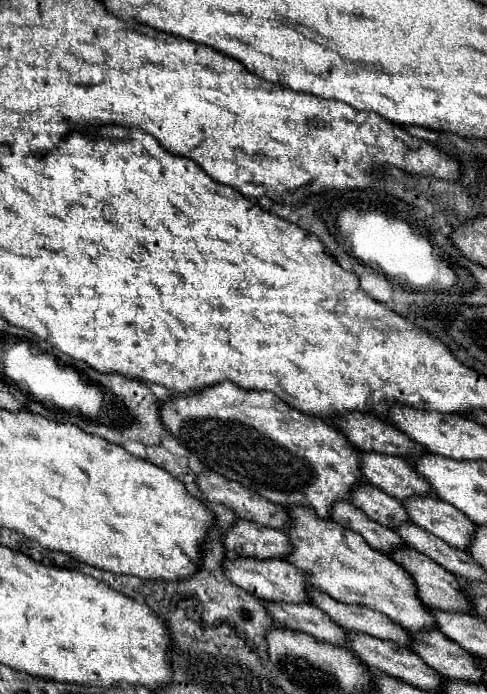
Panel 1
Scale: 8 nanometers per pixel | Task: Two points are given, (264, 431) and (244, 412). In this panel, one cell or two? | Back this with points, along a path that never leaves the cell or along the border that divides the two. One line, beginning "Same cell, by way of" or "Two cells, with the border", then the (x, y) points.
Same cell, by way of (259, 415)

